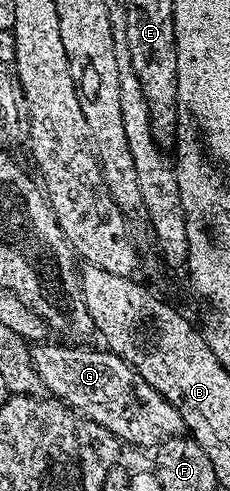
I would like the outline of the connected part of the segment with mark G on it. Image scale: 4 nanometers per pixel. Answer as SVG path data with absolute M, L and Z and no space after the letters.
M36 343L31 346L32 367L36 371L39 384L44 385L49 394L63 401L70 409L75 409L82 417L106 427L121 442L132 445L161 445L166 439L181 436L185 432L184 420L170 402L146 379L134 372L131 365L117 353L109 353L103 348L77 347L71 343Z

